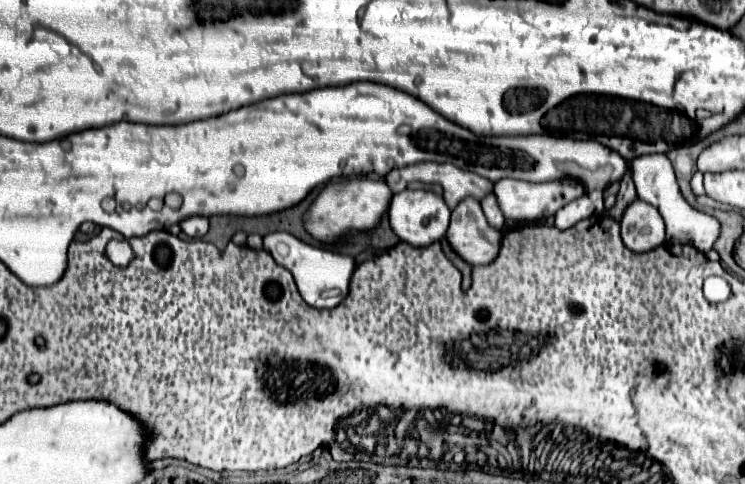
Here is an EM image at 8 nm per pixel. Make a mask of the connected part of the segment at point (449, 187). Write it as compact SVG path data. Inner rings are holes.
M416 163L410 167L394 169L386 175L386 183L392 193L404 191L410 181L442 185L444 201L450 209L454 209L460 201L468 197L482 201L486 195L494 191L492 181L472 171L454 167L452 163Z

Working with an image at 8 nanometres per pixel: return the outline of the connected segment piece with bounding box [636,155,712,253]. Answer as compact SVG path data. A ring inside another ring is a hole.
M642 155L636 159L636 191L642 201L654 205L660 211L666 223L668 243L694 243L694 247L704 253L712 249L712 245L708 245L712 237L712 221L708 215L688 207L688 203L680 195L672 163L666 155Z

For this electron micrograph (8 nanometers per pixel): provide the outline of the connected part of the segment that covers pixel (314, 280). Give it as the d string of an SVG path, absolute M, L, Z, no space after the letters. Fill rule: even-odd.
M298 243L294 247L294 265L282 265L282 267L288 267L292 271L298 291L310 307L332 309L338 303L342 303L350 293L350 279L356 271L356 261L346 255L332 255L330 251L316 249L314 245L308 245L308 243Z

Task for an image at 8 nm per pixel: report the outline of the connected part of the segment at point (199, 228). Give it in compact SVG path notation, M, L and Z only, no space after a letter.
M202 217L186 219L186 223L182 223L180 227L188 237L204 237L208 231L208 219L202 219Z

